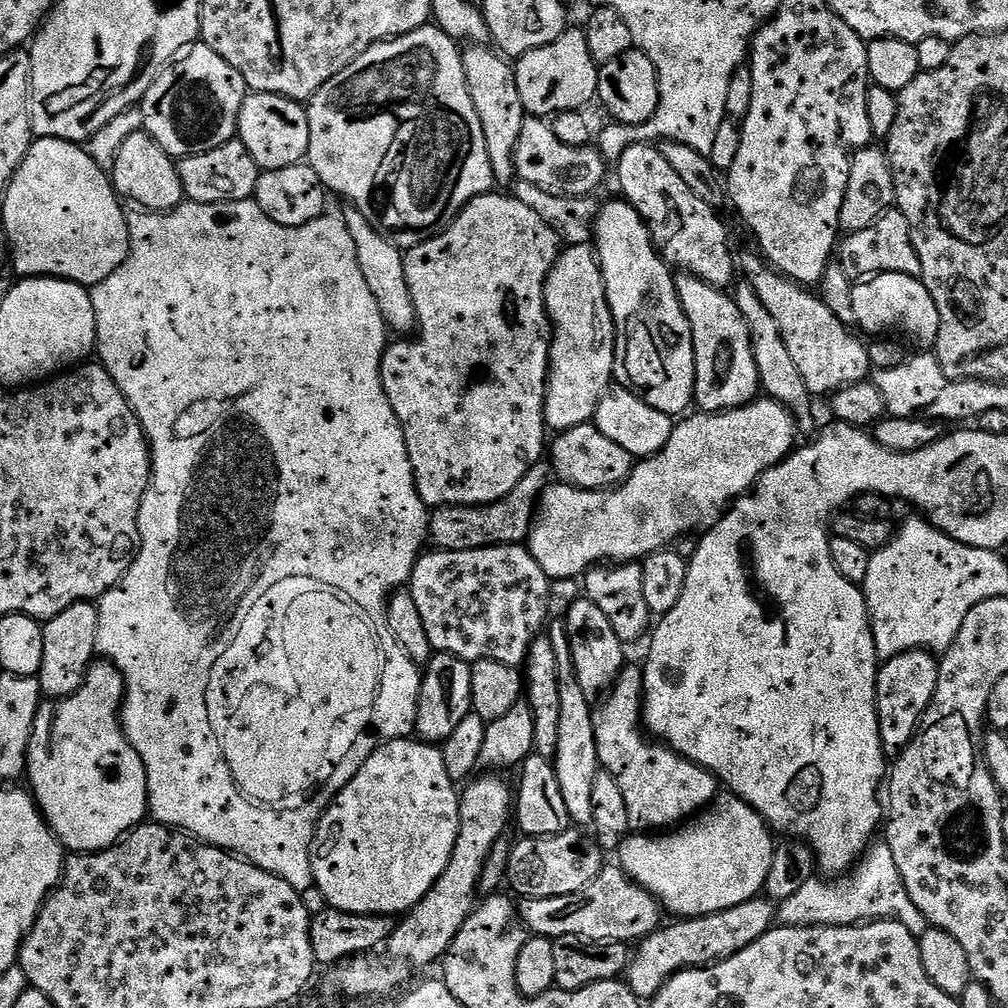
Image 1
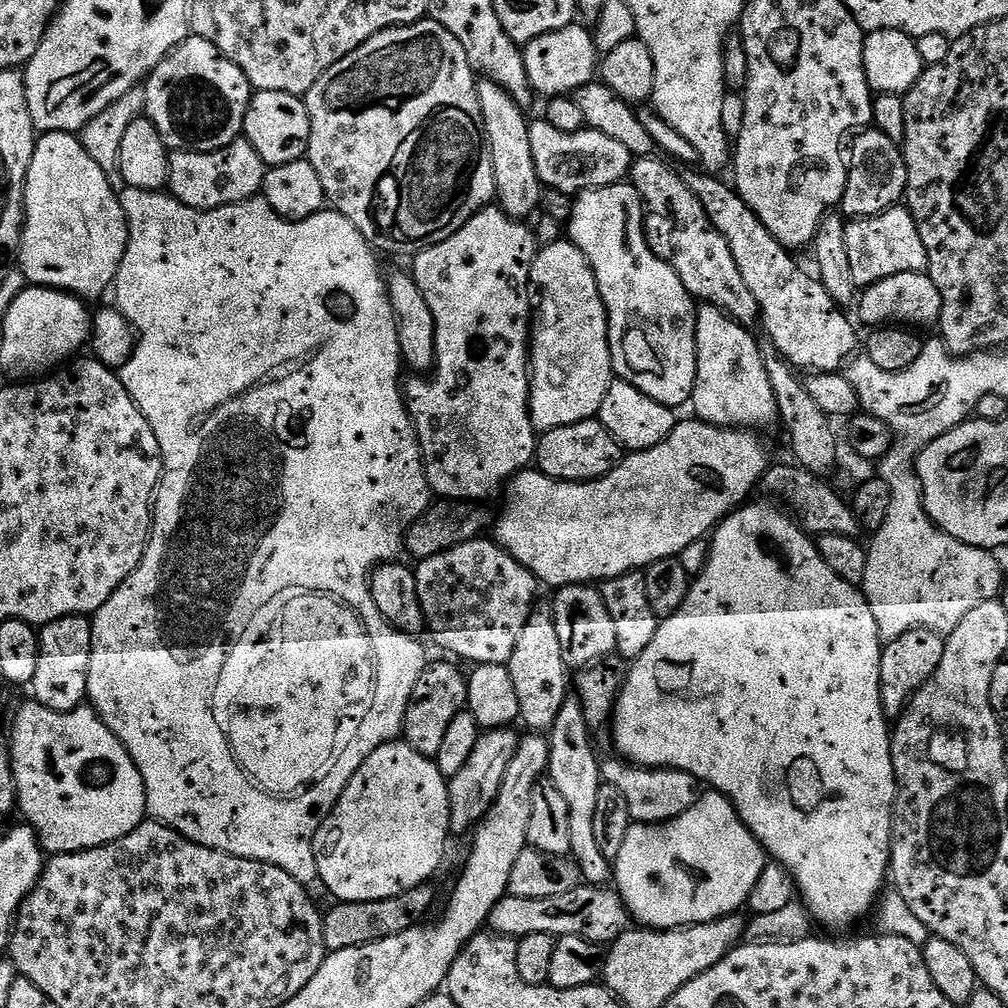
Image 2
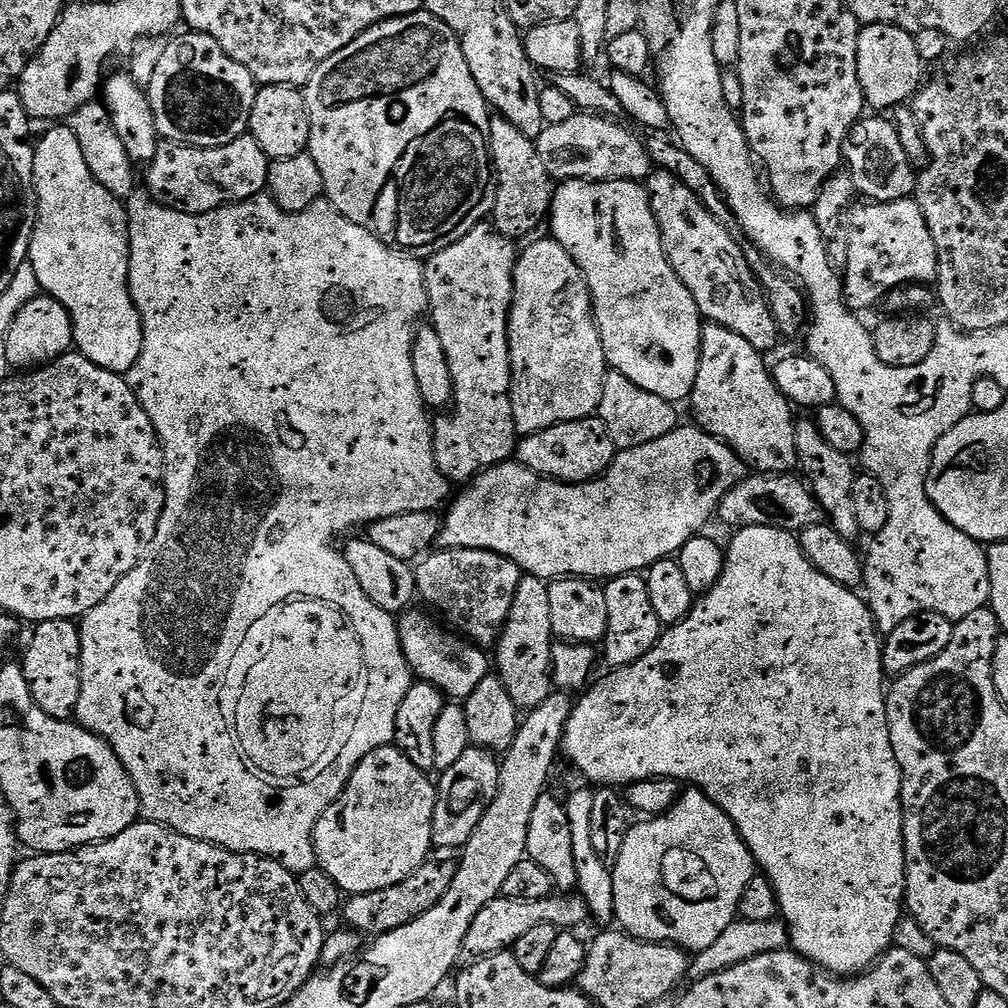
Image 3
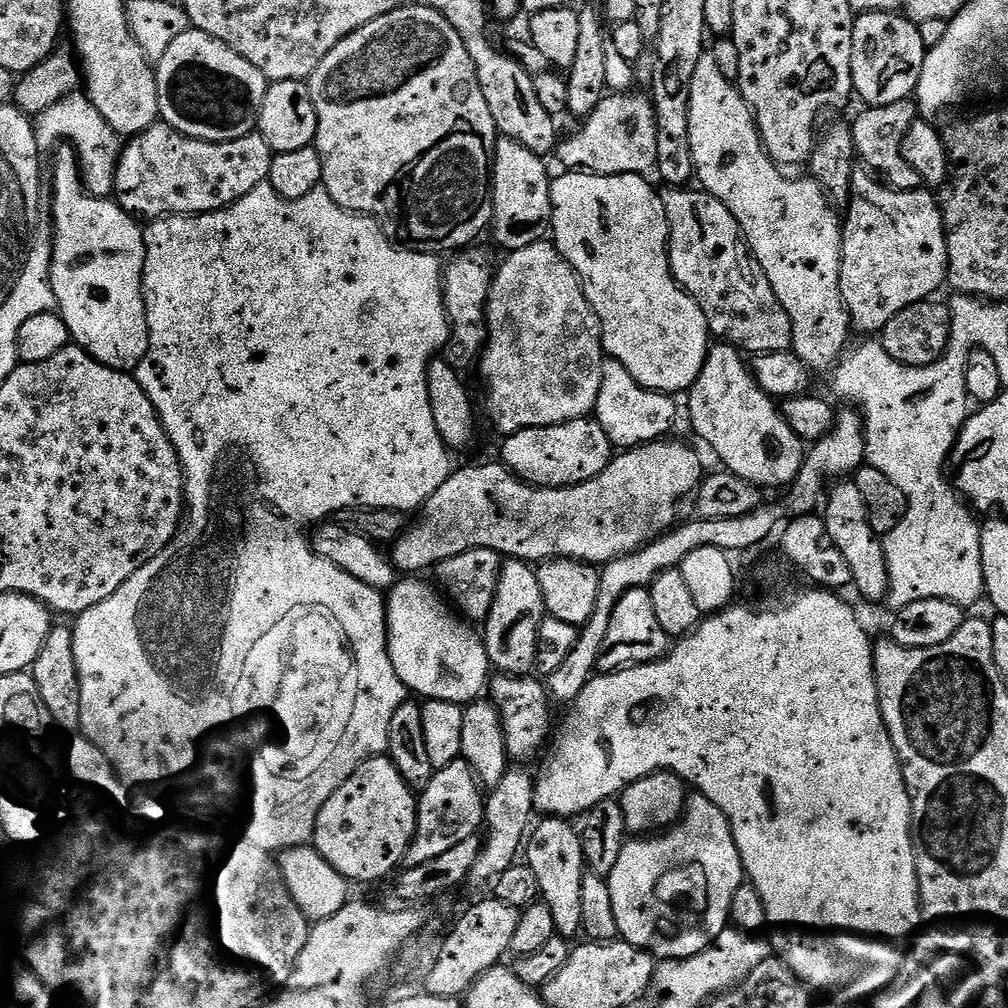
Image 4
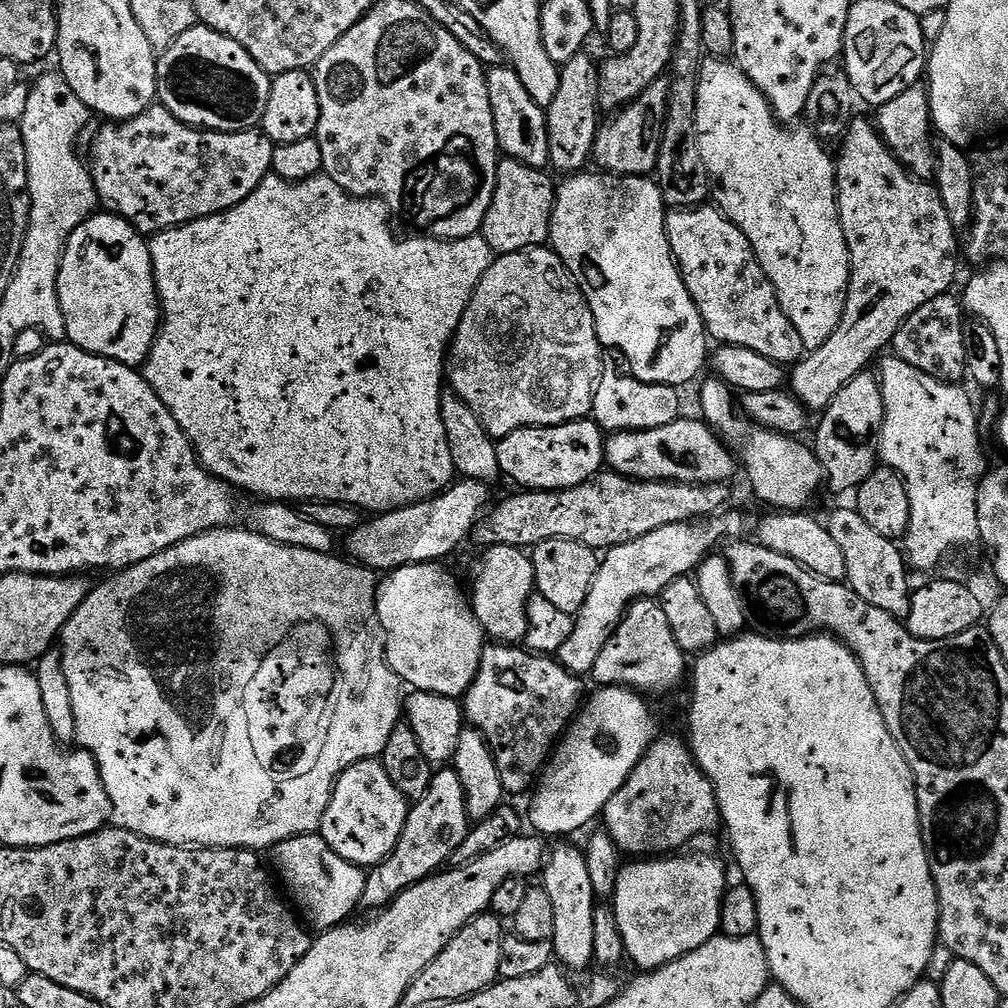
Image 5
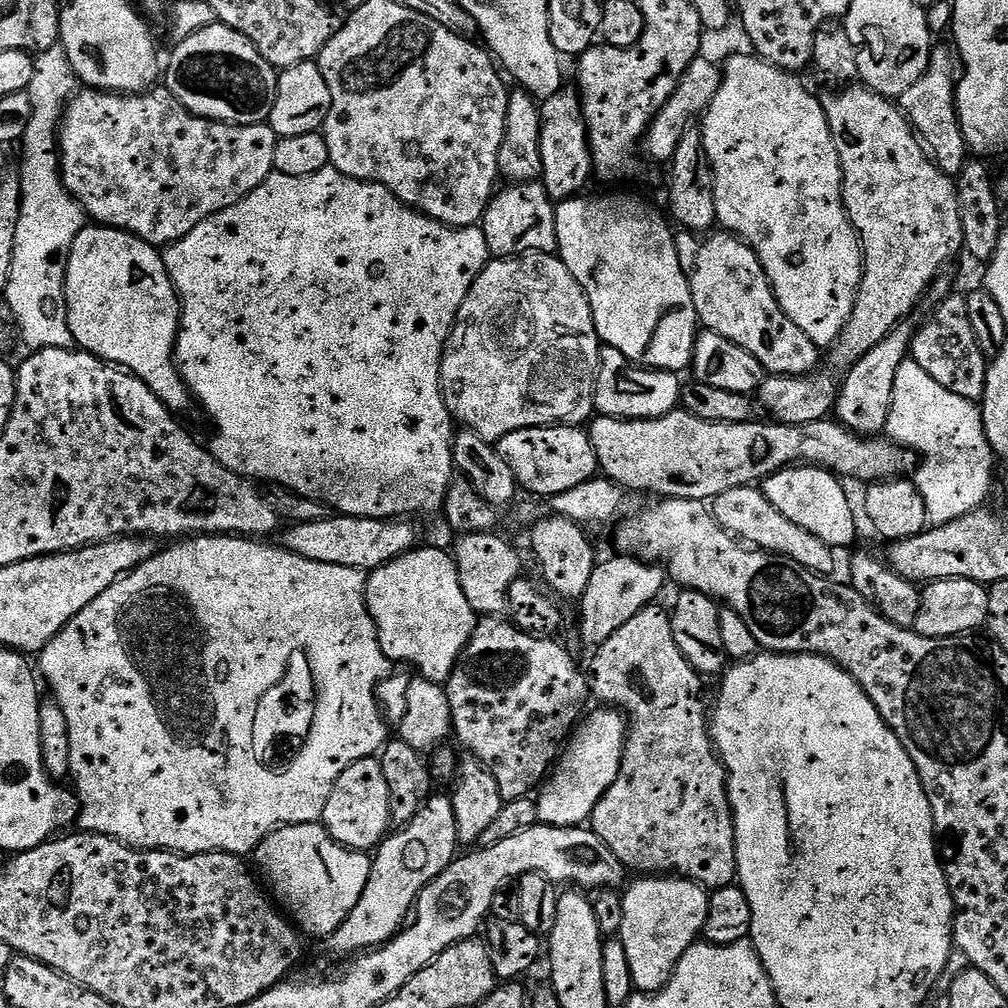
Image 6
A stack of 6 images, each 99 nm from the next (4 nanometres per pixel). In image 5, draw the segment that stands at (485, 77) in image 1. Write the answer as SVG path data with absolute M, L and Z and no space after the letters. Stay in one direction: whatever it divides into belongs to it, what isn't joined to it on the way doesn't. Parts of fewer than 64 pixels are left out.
M501 159L496 165L496 185L490 210L486 210L482 235L493 253L505 256L549 243L557 185L547 171L526 166L520 160Z

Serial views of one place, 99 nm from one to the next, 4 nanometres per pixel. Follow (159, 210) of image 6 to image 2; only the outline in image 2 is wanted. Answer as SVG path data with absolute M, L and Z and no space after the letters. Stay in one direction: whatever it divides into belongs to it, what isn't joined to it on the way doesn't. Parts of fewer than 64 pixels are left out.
M238 138L217 152L173 151L168 158L166 188L178 202L200 212L208 212L211 208L230 206L261 195L265 171L266 165L258 150L254 150L250 141Z

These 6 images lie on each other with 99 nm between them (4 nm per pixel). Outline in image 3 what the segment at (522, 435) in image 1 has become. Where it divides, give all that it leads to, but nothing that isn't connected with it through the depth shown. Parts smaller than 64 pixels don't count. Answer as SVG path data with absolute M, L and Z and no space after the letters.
M481 222L458 242L431 253L424 264L424 285L428 291L431 327L442 338L446 362L450 362L452 403L447 414L435 417L432 425L434 458L449 482L467 482L495 464L513 459L518 447L518 429L512 419L512 363L508 345L508 312L512 308L512 275L518 248L491 223Z

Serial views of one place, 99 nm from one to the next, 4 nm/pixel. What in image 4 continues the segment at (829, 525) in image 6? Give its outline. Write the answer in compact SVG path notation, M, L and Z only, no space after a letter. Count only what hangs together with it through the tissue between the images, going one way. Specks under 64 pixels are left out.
M727 342L713 343L686 399L693 430L720 455L727 471L757 486L795 483L806 455L805 441L794 434L777 401L761 388L740 349Z

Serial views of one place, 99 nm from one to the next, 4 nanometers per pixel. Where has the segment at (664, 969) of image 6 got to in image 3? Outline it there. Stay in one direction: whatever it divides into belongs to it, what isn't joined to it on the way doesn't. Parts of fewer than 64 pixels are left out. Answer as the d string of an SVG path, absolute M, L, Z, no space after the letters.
M698 788L683 789L673 808L663 816L633 823L622 842L622 850L611 865L614 878L615 923L628 935L655 944L675 944L689 954L705 952L722 930L738 919L742 890L752 881L758 865L734 822Z

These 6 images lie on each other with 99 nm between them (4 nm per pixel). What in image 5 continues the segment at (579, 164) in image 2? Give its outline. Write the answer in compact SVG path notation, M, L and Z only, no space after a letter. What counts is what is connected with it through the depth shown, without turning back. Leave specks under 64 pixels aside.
M664 82L650 85L633 103L623 105L609 124L607 121L600 125L592 151L595 167L617 176L648 176L655 173L667 109L668 84Z

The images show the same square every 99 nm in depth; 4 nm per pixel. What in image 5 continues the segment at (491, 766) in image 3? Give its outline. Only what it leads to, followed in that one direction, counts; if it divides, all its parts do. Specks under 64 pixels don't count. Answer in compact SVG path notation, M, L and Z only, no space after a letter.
M441 767L433 775L424 797L409 807L406 826L402 830L402 838L398 838L398 846L394 846L391 854L365 875L363 907L371 910L387 908L398 898L398 894L441 871L451 861L454 850L462 846L469 827L462 782L455 768Z

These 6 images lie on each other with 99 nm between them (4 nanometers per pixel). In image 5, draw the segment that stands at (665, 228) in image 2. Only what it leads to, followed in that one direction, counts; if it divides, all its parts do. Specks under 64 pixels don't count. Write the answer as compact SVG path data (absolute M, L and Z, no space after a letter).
M701 206L669 211L666 215L666 234L672 257L679 264L680 273L686 282L686 290L690 290L690 298L694 298L705 329L713 341L737 344L746 350L754 350L754 354L762 354L762 358L770 358L781 366L791 366L805 355L802 338L798 330L794 330L794 322L786 318L774 286L757 262L746 234L742 234L742 230L738 230L738 226L734 226L734 222L730 222L719 208Z

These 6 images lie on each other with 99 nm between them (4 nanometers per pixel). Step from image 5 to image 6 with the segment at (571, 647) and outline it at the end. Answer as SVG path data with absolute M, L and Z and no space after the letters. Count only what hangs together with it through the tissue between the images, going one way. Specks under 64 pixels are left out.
M612 554L609 560L601 559L590 574L590 586L586 586L586 594L578 601L581 642L588 650L606 642L606 638L610 638L610 634L630 622L630 618L638 614L638 610L647 608L657 599L656 595L664 588L664 580L666 584L665 569L655 563L623 554Z

